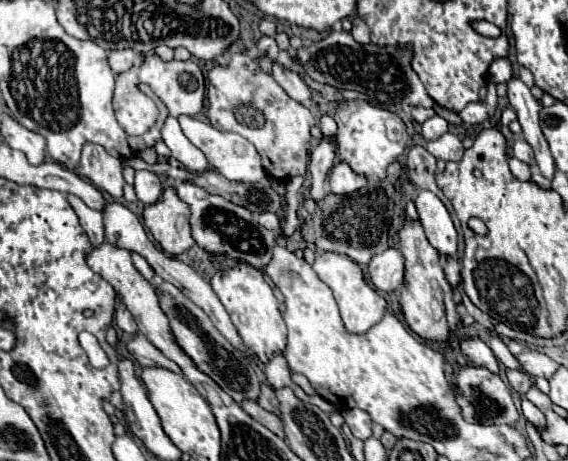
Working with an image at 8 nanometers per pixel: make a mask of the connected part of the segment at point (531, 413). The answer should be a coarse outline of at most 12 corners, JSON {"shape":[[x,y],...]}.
{"shape":[[522,396],[521,408],[526,420],[542,431],[545,416]]}

